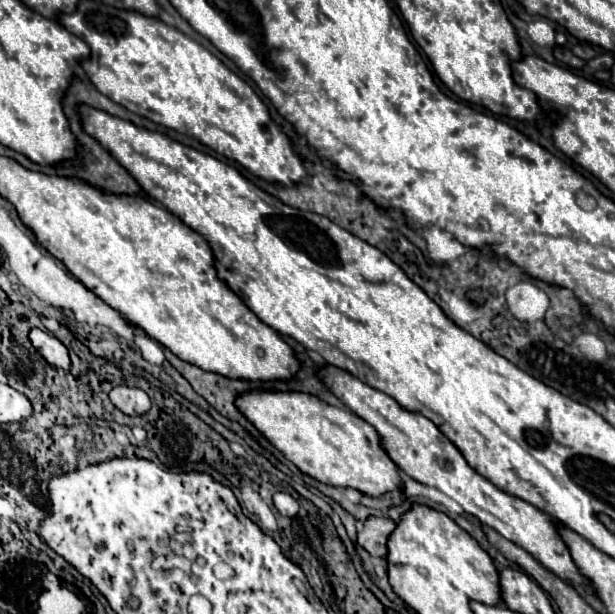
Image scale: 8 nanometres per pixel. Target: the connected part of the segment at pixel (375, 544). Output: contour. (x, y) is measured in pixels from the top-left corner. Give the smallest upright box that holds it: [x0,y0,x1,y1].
[356,516,394,556]

